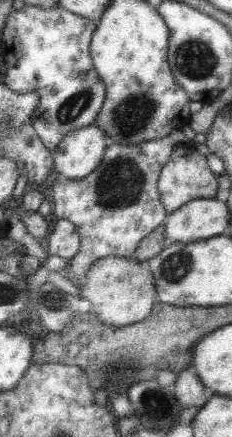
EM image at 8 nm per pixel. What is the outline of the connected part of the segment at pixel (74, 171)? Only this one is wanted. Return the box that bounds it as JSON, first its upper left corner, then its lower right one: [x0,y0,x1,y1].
[54,124,106,180]

